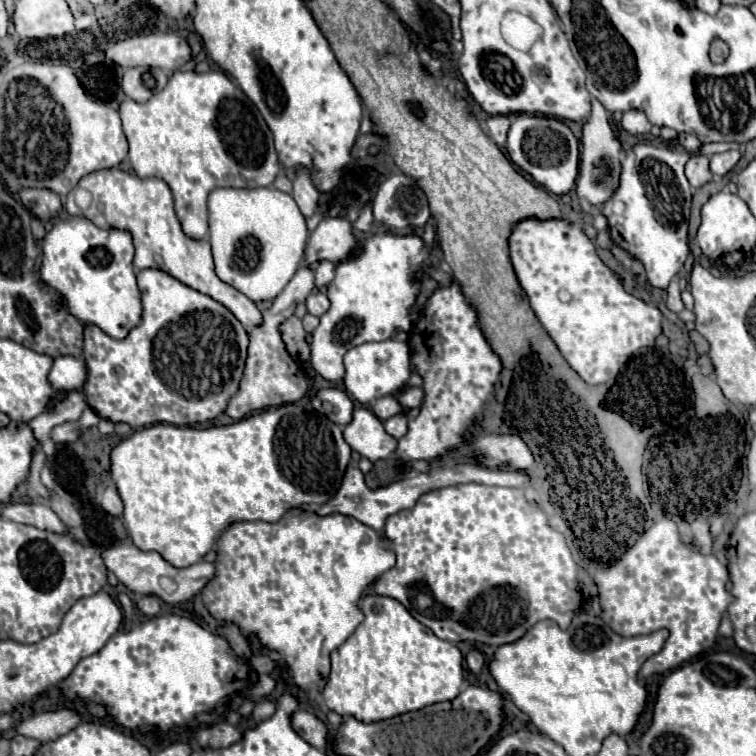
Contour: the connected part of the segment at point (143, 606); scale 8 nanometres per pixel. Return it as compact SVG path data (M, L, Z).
M141 596L141 598L137 600L137 608L139 608L143 614L147 614L147 616L155 616L155 614L159 614L159 610L161 610L159 598L157 598L157 596Z

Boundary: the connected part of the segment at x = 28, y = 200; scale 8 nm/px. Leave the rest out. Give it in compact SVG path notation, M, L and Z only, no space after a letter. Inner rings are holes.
M23 188L19 190L21 204L39 220L49 220L59 216L61 212L61 198L57 192L39 190L39 188Z

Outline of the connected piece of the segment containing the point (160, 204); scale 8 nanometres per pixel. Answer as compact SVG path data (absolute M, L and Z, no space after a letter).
M109 168L109 170L99 170L93 172L85 178L79 180L77 188L83 188L91 192L93 200L89 208L79 210L75 204L75 190L67 194L65 208L71 216L85 216L89 218L95 226L99 228L125 228L133 234L133 244L135 244L135 268L145 270L145 268L157 268L185 286L203 292L223 304L243 326L245 330L251 330L261 322L261 312L257 310L255 302L251 302L247 296L243 296L239 290L231 288L213 270L213 258L211 258L211 246L207 240L195 240L189 238L181 222L173 210L173 194L171 188L159 180L159 178L139 178L135 174L123 172L119 168Z

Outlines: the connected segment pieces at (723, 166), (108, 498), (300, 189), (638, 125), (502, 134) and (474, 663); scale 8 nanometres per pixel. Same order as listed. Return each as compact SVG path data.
M727 150L727 152L721 152L721 154L713 154L711 156L711 172L713 176L725 176L731 172L731 168L739 162L741 158L741 152L739 150Z
M109 486L105 490L103 500L101 500L101 508L107 514L111 514L111 516L117 516L117 518L123 516L123 500L121 500L121 496L119 496L119 492L117 492L115 486Z
M299 170L297 172L297 178L293 180L293 198L299 204L299 210L303 212L305 218L309 218L309 216L315 214L319 192L311 184L307 170Z
M629 110L623 114L623 120L621 120L623 128L627 128L629 134L647 134L651 130L651 124L649 120L645 118L645 114L641 110Z
M489 116L487 126L489 126L489 136L493 138L493 142L503 148L505 140L507 140L507 130L509 130L509 118L507 116Z
M471 650L471 652L465 656L465 660L467 660L467 672L469 672L471 676L479 676L479 672L481 672L483 666L485 666L485 656L483 656L479 650Z

